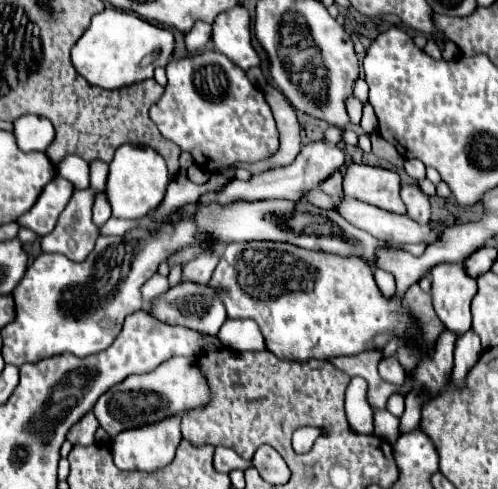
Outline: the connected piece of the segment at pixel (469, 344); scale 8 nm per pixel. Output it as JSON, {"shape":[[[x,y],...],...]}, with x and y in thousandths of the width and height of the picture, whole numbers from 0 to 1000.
{"shape":[[[940,677],[932,689],[920,689],[916,714],[912,714],[908,775],[932,779],[940,771],[940,759],[960,742],[964,722],[968,722],[968,710],[964,710],[964,689],[956,689],[956,681]]]}

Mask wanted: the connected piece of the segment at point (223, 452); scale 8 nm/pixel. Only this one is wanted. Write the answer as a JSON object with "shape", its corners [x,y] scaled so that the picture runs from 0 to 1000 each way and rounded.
{"shape":[[[434,914],[428,933],[428,953],[438,967],[458,967],[462,959],[490,959],[490,955],[498,955],[498,943],[482,939],[458,914]]]}

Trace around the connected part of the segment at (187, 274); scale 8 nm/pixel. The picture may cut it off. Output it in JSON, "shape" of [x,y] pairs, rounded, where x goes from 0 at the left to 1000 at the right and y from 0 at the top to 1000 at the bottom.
{"shape":[[[410,517],[410,526],[398,526],[394,534],[369,542],[361,575],[365,579],[386,575],[386,579],[398,579],[398,583],[418,579],[426,550],[434,546],[434,534],[438,534],[438,517]]]}

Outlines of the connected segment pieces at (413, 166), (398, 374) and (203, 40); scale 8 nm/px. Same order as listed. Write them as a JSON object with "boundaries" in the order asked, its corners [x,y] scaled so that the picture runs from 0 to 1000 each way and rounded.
{"boundaries":[[[[815,325],[811,346],[815,346],[815,354],[819,354],[831,370],[855,366],[855,346],[851,346],[851,333],[847,333],[847,329],[835,329],[835,325]]],[[[795,730],[767,734],[763,746],[759,746],[759,763],[771,779],[779,779],[787,787],[807,787],[811,783],[811,751],[799,742]]],[[[398,43],[386,63],[373,72],[373,100],[378,108],[402,108],[414,100],[414,88],[422,84],[422,67],[426,67],[426,55],[418,47],[406,47]]]]}

